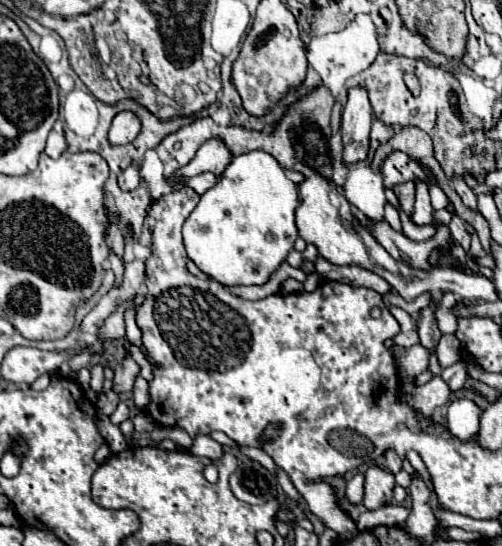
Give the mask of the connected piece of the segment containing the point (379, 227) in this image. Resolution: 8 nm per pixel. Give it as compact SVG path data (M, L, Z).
M360 218L358 224L366 230L370 230L370 234L374 234L376 242L382 244L386 248L386 252L390 256L394 256L396 260L404 260L412 268L426 268L426 270L430 268L426 258L434 248L430 248L426 242L408 240L404 234L394 232L386 220L370 222L370 218Z

